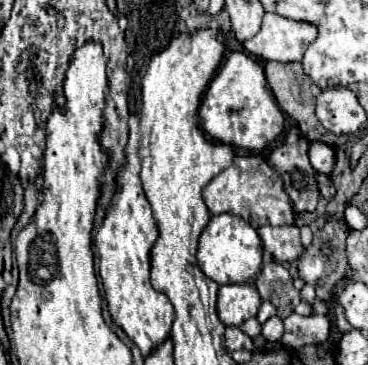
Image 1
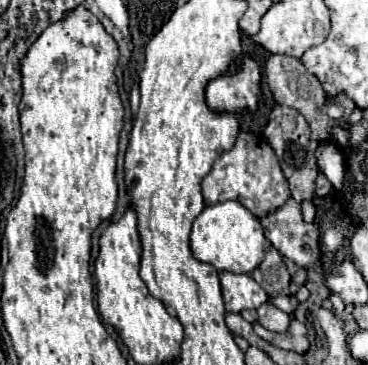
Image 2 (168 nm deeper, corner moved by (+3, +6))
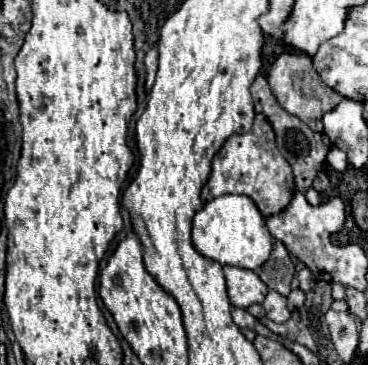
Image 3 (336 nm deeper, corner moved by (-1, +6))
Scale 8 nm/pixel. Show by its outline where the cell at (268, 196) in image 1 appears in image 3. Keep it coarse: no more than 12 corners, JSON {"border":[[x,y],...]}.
{"border":[[256,115],[212,161],[202,199],[250,197],[264,217],[294,195],[274,131]]}

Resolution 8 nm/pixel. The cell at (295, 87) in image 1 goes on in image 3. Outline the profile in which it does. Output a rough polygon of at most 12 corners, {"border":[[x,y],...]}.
{"border":[[282,53],[267,74],[278,103],[314,131],[344,97],[304,53]]}

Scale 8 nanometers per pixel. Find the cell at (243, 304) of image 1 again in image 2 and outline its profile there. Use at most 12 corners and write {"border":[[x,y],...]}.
{"border":[[220,271],[228,313],[256,309],[268,299],[248,273]]}

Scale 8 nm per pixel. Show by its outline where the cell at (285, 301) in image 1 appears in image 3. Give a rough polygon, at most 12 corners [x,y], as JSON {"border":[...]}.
{"border":[[274,241],[270,259],[258,269],[268,289],[288,297],[294,265]]}

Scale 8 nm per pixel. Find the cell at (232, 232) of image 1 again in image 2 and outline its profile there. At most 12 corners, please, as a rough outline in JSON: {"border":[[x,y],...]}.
{"border":[[240,201],[206,205],[190,249],[218,271],[252,273],[264,231]]}

